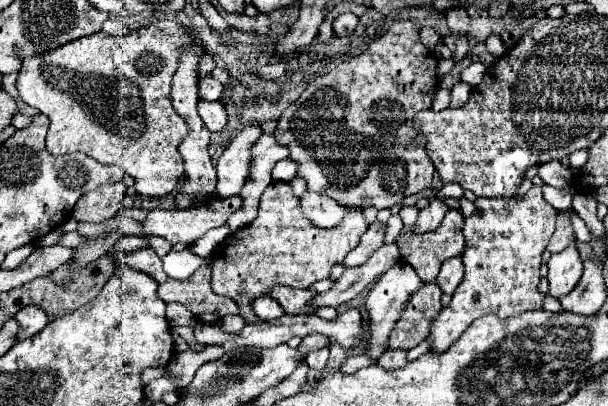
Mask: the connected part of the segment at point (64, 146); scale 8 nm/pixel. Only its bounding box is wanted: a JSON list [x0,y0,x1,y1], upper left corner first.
[16,19,194,197]

